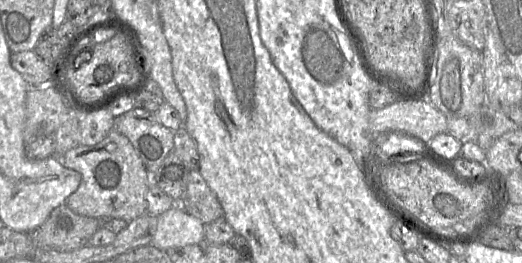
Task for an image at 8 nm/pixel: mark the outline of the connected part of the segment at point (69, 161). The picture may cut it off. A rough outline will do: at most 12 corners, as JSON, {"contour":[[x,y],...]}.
{"contour":[[112,129],[56,159],[82,176],[64,204],[85,217],[147,214],[149,173]]}

